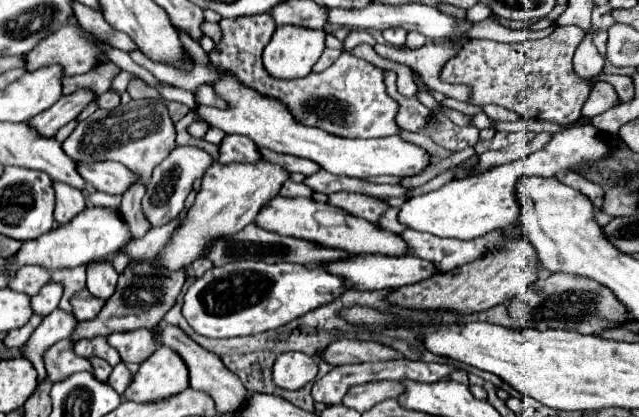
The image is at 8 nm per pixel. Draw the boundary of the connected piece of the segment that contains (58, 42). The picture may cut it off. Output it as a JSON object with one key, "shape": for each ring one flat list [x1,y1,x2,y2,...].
{"shape":[[63,26,59,32,45,36,35,48,31,48,31,52,23,56,27,60,27,70,31,72,59,64,63,68,63,76,89,72,91,66,97,64,97,56,101,56,103,52,93,46,83,34,91,36,79,26]]}

